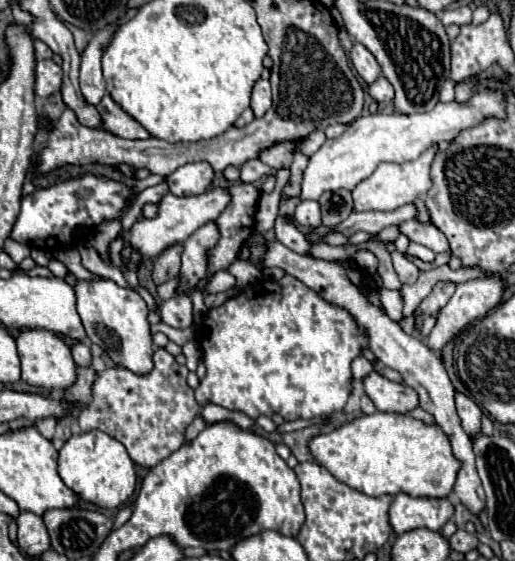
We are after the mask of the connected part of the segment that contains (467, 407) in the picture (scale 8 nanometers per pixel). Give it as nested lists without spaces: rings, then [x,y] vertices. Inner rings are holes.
[[[455,394],[457,400],[457,414],[461,418],[461,426],[467,436],[473,440],[473,434],[481,434],[481,408],[465,394]]]

